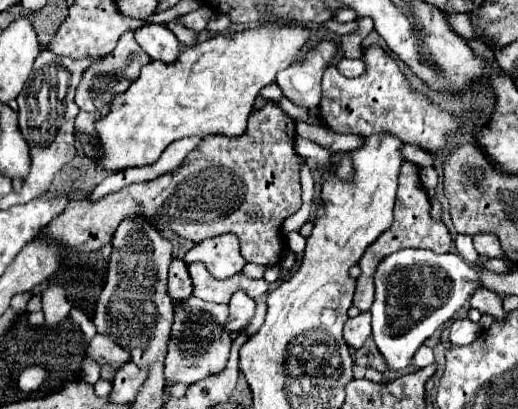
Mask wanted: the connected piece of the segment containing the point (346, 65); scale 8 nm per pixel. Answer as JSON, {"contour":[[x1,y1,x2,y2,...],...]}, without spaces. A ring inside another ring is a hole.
{"contour":[[342,59,338,63,338,71,346,77,360,77,366,71,366,65,362,59]]}

